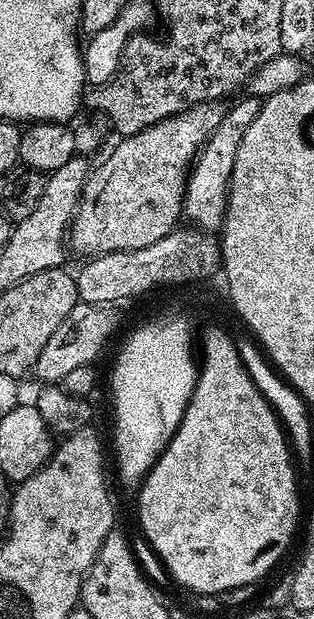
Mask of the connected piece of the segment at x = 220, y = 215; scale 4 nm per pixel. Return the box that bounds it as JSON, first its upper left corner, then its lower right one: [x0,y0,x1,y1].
[184,95,262,230]

